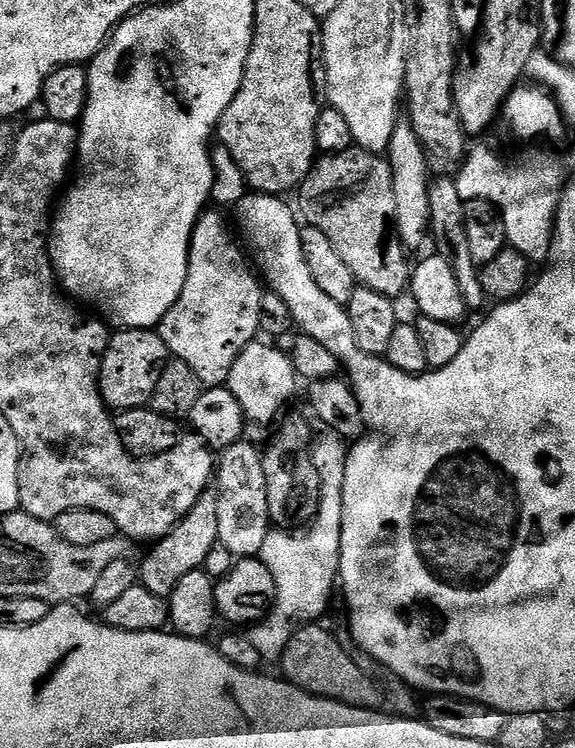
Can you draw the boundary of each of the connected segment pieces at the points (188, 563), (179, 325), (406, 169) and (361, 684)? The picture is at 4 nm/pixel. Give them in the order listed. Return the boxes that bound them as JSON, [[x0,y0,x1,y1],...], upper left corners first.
[[138,490,218,598],[158,212,262,389],[386,120,430,250],[278,622,381,710]]

